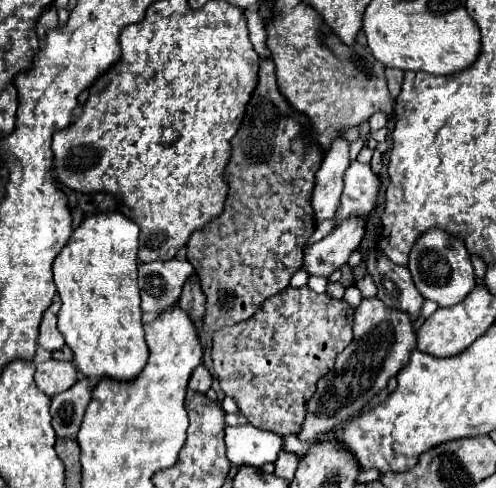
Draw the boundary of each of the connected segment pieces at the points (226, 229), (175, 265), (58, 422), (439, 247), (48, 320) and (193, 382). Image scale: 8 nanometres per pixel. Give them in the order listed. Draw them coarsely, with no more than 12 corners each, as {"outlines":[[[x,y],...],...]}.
{"outlines":[[[274,63],[186,245],[212,331],[286,289],[322,151]],[[188,261],[138,267],[140,309],[162,313],[178,303]],[[88,379],[52,397],[58,437],[76,437],[86,405]],[[432,229],[410,251],[424,299],[450,307],[476,287],[460,239]],[[60,299],[46,309],[40,323],[38,345],[46,351],[64,347],[64,335],[56,329]],[[204,365],[196,367],[188,387],[206,393],[212,385],[212,375]]]}

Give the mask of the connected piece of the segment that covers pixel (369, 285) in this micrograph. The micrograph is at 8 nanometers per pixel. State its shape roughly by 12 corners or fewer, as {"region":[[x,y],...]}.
{"region":[[370,275],[356,281],[362,297],[374,297],[376,285]]}

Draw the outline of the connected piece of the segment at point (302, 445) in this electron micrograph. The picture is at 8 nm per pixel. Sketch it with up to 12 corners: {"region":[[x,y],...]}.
{"region":[[296,433],[284,437],[284,451],[302,459],[312,441],[298,439]]}

